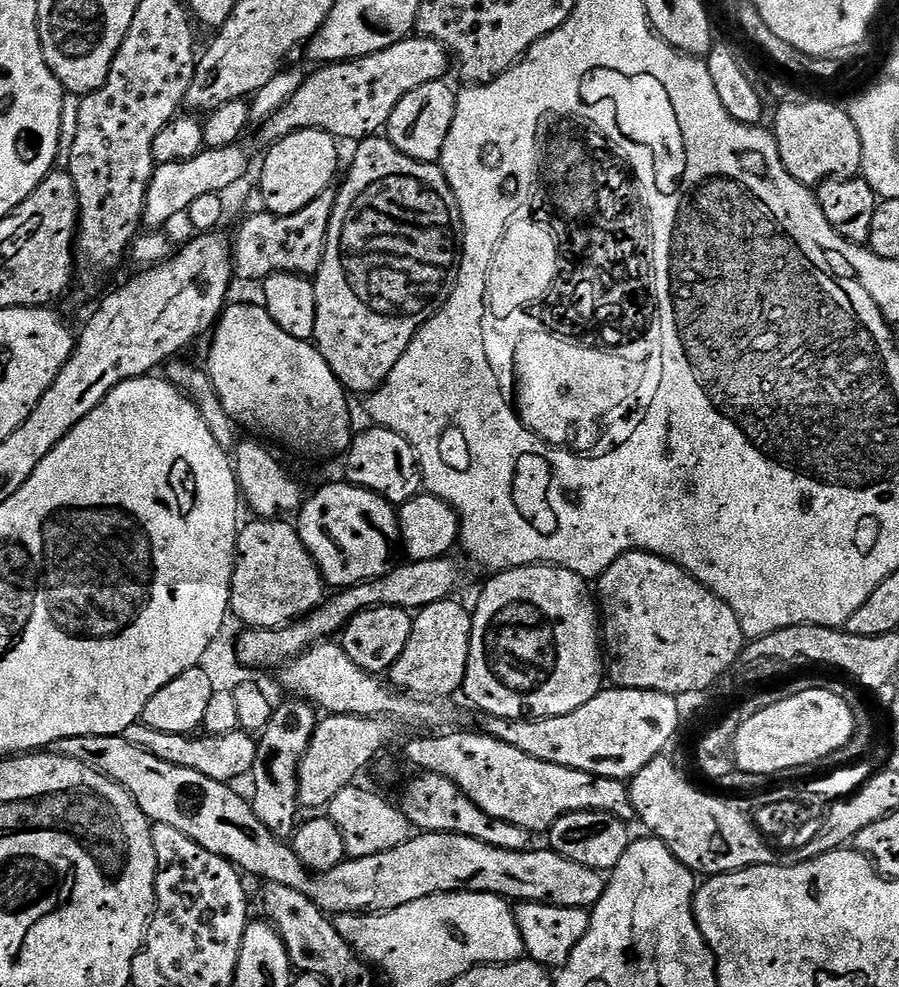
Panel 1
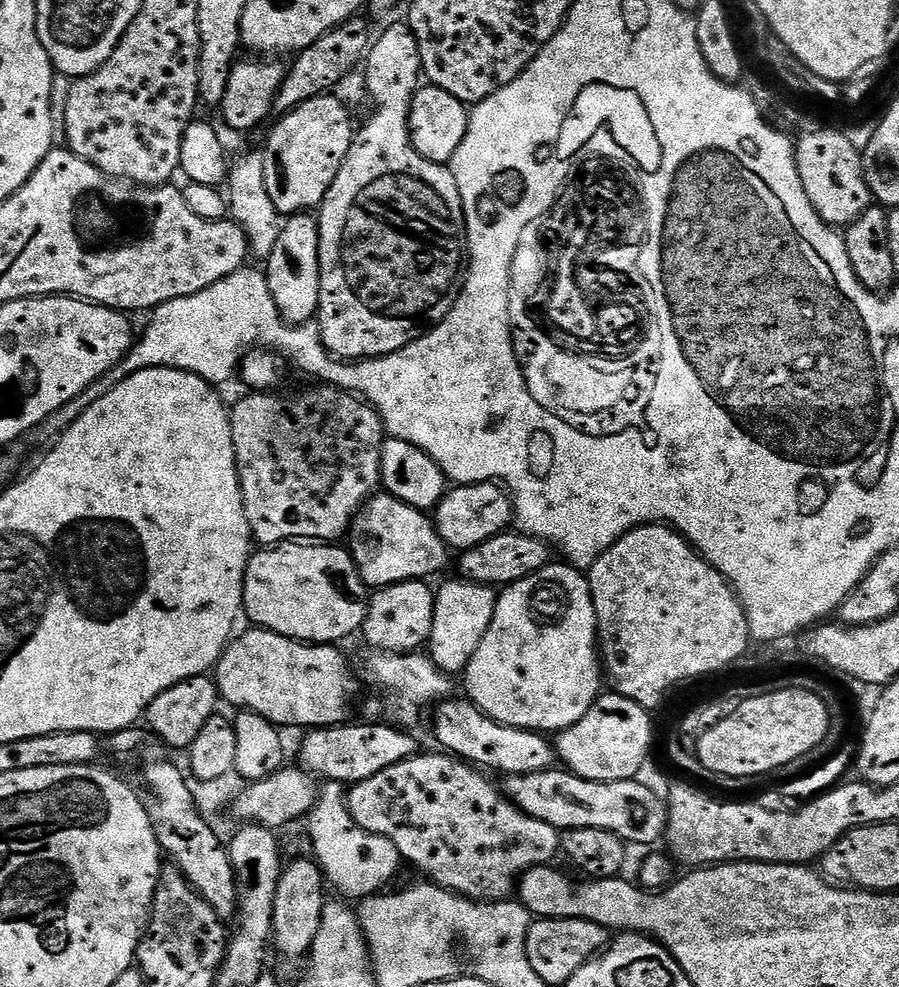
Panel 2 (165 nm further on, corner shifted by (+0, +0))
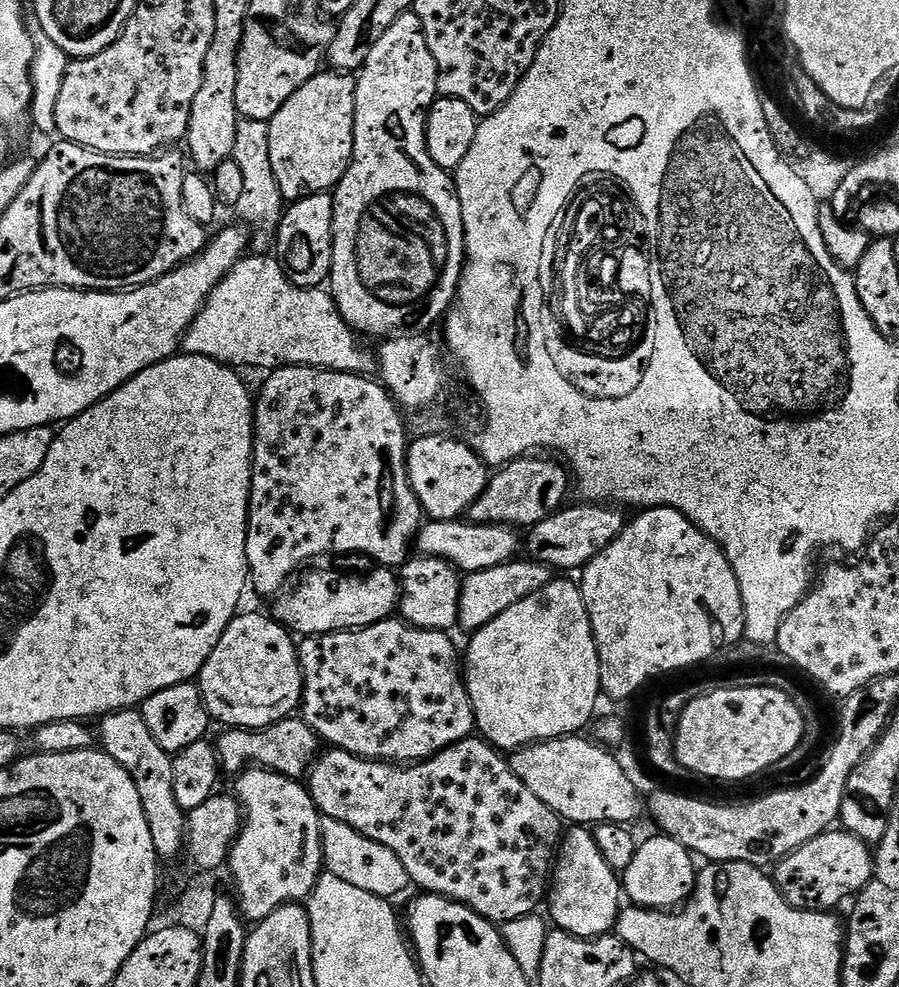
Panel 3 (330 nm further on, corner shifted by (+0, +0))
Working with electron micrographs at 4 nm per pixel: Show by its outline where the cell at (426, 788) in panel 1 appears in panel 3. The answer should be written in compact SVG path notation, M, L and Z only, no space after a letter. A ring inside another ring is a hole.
M483 738L460 740L453 748L442 750L437 756L431 756L430 759L423 762L412 762L407 766L397 766L392 762L378 760L361 760L359 756L352 756L340 748L332 748L328 750L328 753L326 752L313 764L311 773L306 780L306 787L312 796L312 801L316 803L323 815L334 818L338 822L346 822L346 826L358 830L358 834L394 850L394 854L406 870L409 881L413 885L417 884L420 890L433 896L444 896L447 900L455 900L458 904L465 904L470 911L477 912L482 918L486 918L497 926L502 926L506 922L514 922L523 916L531 916L539 909L536 908L539 904L541 907L545 903L550 891L556 853L562 839L562 821L554 810L550 810L550 806L538 802L538 798L534 798L534 794L530 794L530 790L514 774L511 763L505 757L503 760L500 757L503 755L487 740Z

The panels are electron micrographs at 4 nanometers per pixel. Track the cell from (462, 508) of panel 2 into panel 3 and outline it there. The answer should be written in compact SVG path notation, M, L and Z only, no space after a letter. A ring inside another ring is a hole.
M543 455L512 460L491 477L486 490L472 503L466 516L474 524L511 524L520 530L533 528L565 507L570 492L570 472L563 463L543 460Z

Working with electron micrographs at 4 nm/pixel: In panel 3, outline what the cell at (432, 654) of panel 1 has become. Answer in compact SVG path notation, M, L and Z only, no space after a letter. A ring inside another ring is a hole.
M527 558L509 560L507 564L499 564L490 570L467 573L460 584L459 627L461 629L464 627L465 633L468 634L477 632L482 626L494 622L498 614L510 610L514 602L522 602L522 598L542 590L552 579L554 579L553 569Z

